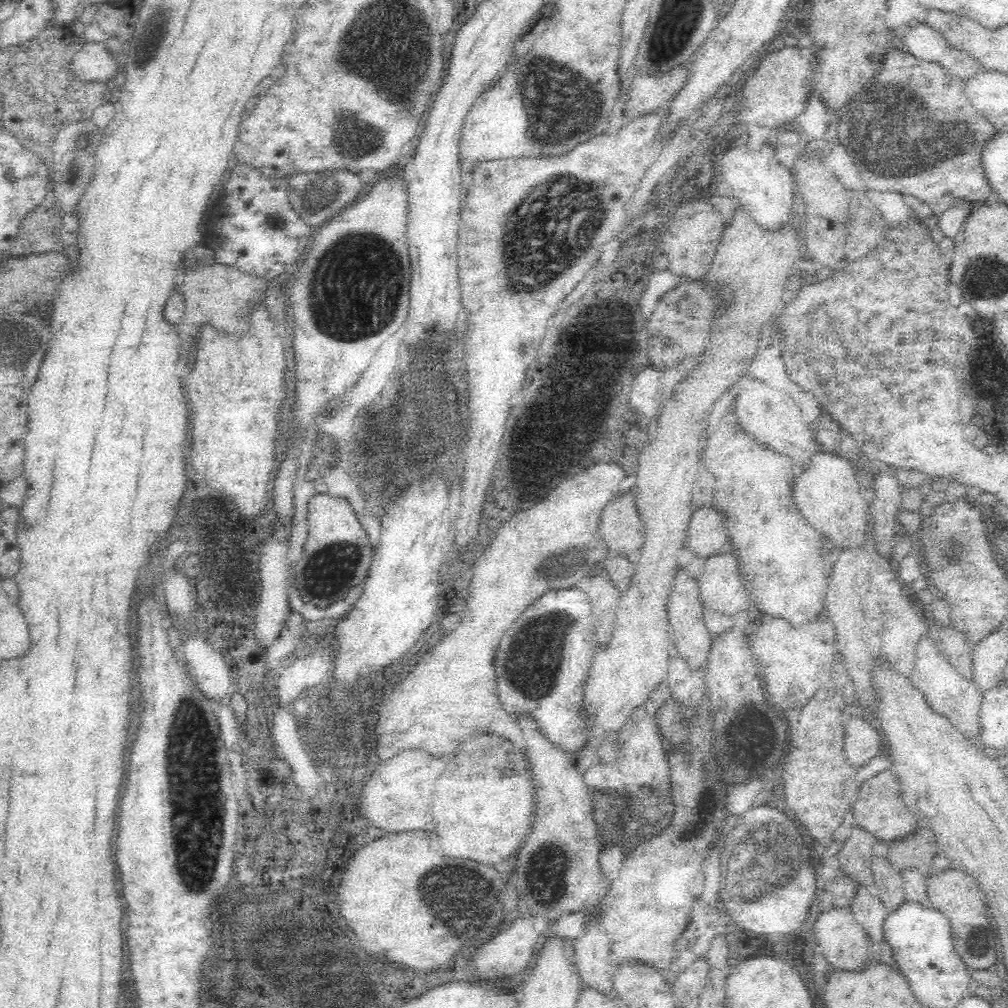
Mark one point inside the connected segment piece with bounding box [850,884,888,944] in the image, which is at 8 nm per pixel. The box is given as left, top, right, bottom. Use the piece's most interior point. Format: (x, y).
(869, 911)

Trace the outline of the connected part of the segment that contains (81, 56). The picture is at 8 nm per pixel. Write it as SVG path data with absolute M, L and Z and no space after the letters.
M86 43L74 52L70 65L73 76L80 83L107 81L114 78L115 63L111 52L103 43Z

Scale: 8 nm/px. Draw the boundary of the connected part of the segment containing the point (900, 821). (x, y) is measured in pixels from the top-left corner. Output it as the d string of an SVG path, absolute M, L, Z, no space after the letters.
M884 770L876 774L874 778L862 782L860 800L852 804L854 816L850 825L862 827L883 843L901 841L917 833L917 830L924 826L921 819L906 804L903 790L900 778L890 770Z

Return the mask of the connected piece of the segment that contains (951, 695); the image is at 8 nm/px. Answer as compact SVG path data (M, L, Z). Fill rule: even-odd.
M930 637L924 638L918 650L918 660L916 668L912 674L912 684L926 696L926 704L932 708L932 712L944 716L958 732L962 732L970 740L978 740L980 734L984 732L982 722L980 722L980 704L982 704L982 692L970 686L960 674L956 674L954 668L948 666L944 658L940 658L936 646L932 644Z

